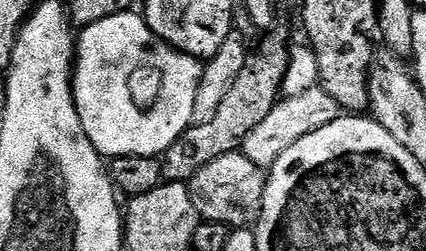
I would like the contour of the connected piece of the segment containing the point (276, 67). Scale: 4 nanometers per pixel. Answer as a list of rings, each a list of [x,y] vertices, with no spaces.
[[[272,29],[262,35],[263,43],[247,55],[247,63],[233,80],[229,92],[225,92],[225,100],[221,100],[221,108],[217,108],[217,116],[205,124],[192,124],[185,133],[171,145],[161,156],[163,177],[168,182],[190,183],[192,176],[209,160],[217,160],[217,156],[234,154],[242,147],[245,136],[269,116],[275,103],[281,97],[280,90],[285,80],[286,69],[289,68],[289,39],[279,31]]]

